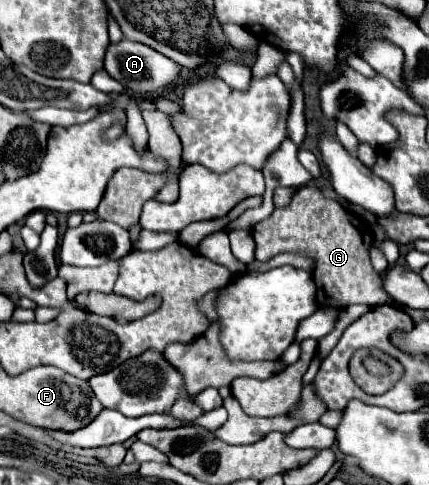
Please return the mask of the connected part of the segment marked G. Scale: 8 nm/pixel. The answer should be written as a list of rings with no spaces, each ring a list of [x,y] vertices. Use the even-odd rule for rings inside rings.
[[[302,186],[294,192],[292,200],[284,208],[274,212],[252,228],[252,234],[260,234],[258,260],[266,262],[282,252],[302,254],[314,260],[316,276],[316,300],[320,306],[346,308],[354,300],[362,300],[366,306],[392,304],[390,296],[382,290],[382,278],[372,268],[368,248],[372,236],[360,228],[360,222],[336,200],[330,200],[316,186]]]

